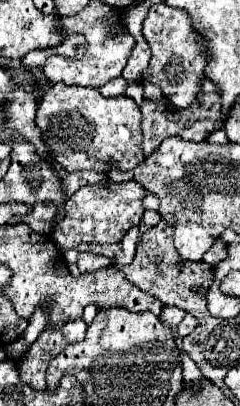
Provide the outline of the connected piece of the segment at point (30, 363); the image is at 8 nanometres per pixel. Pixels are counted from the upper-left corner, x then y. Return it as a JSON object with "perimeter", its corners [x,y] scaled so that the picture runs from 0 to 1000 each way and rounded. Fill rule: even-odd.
{"perimeter":[[[333,783],[283,788],[267,803],[233,803],[233,813],[175,813],[158,837],[125,852],[125,862],[83,882],[75,916],[100,941],[175,961],[192,956],[192,906],[267,852],[342,837],[358,823],[358,793]]]}

